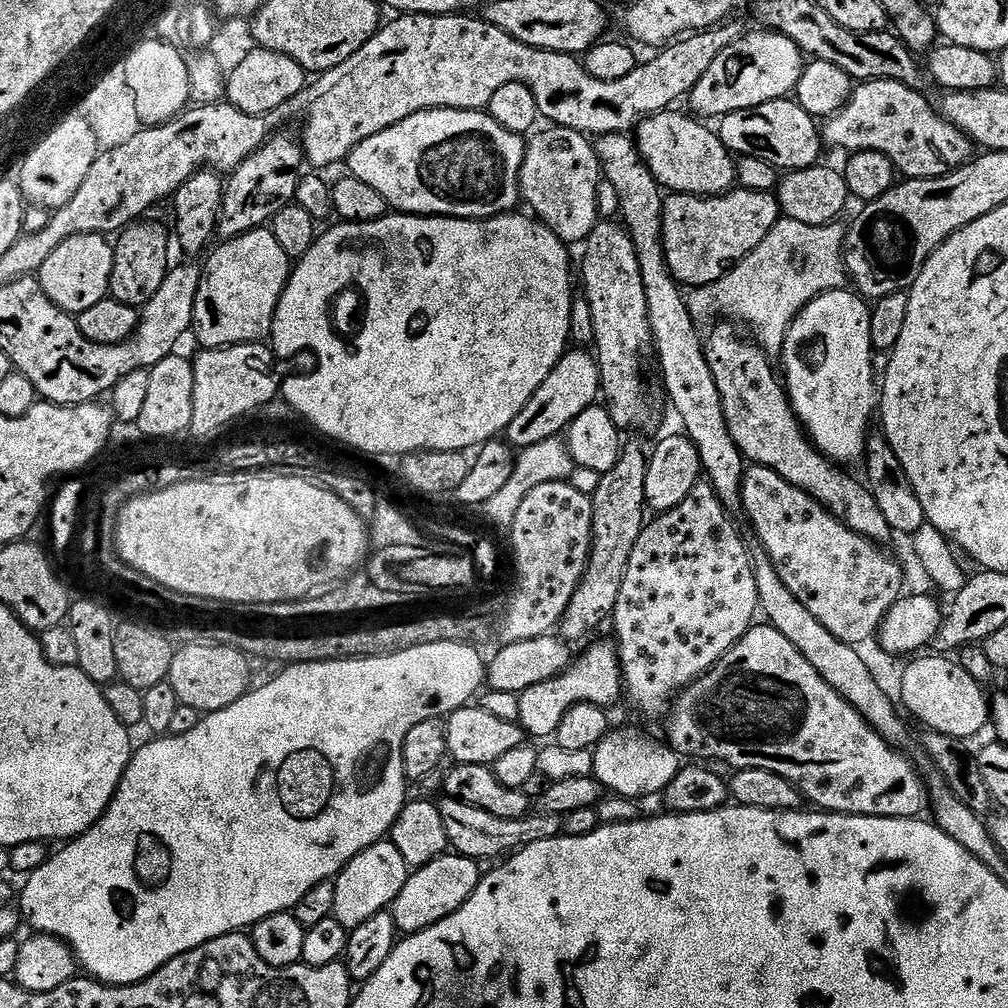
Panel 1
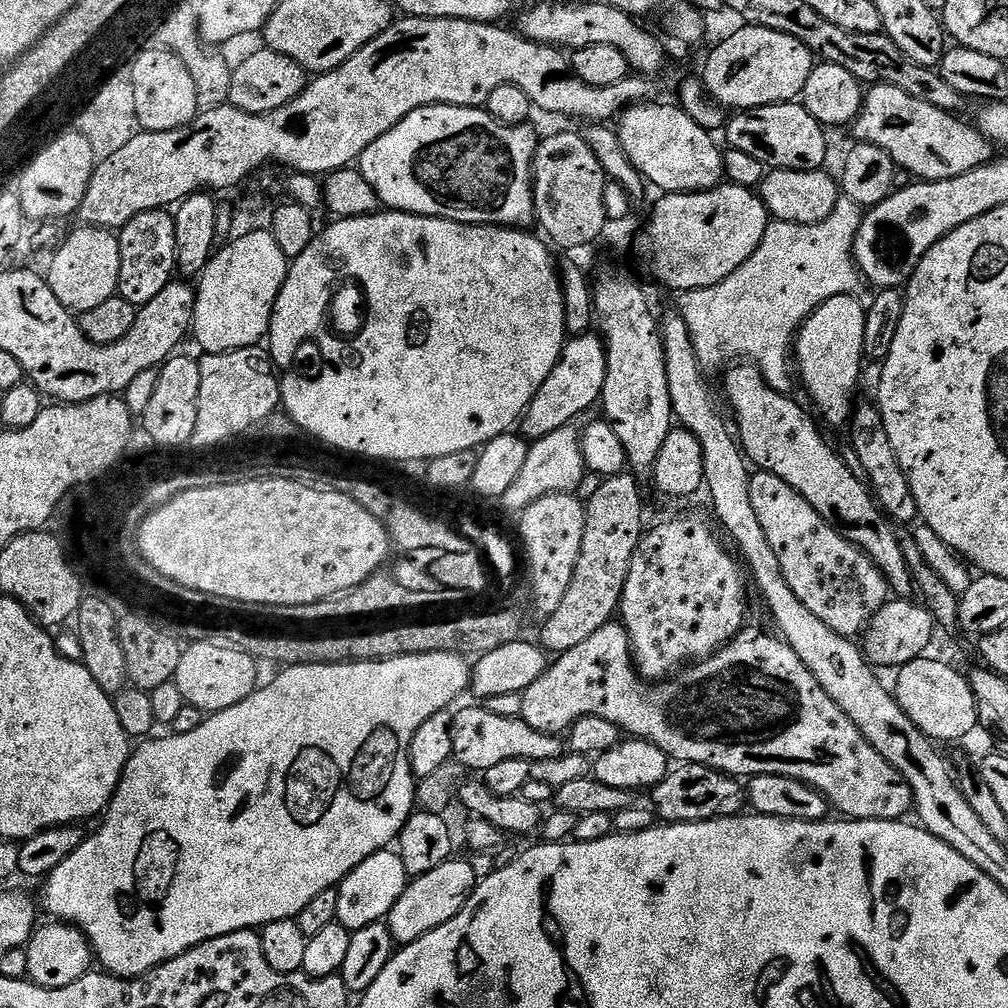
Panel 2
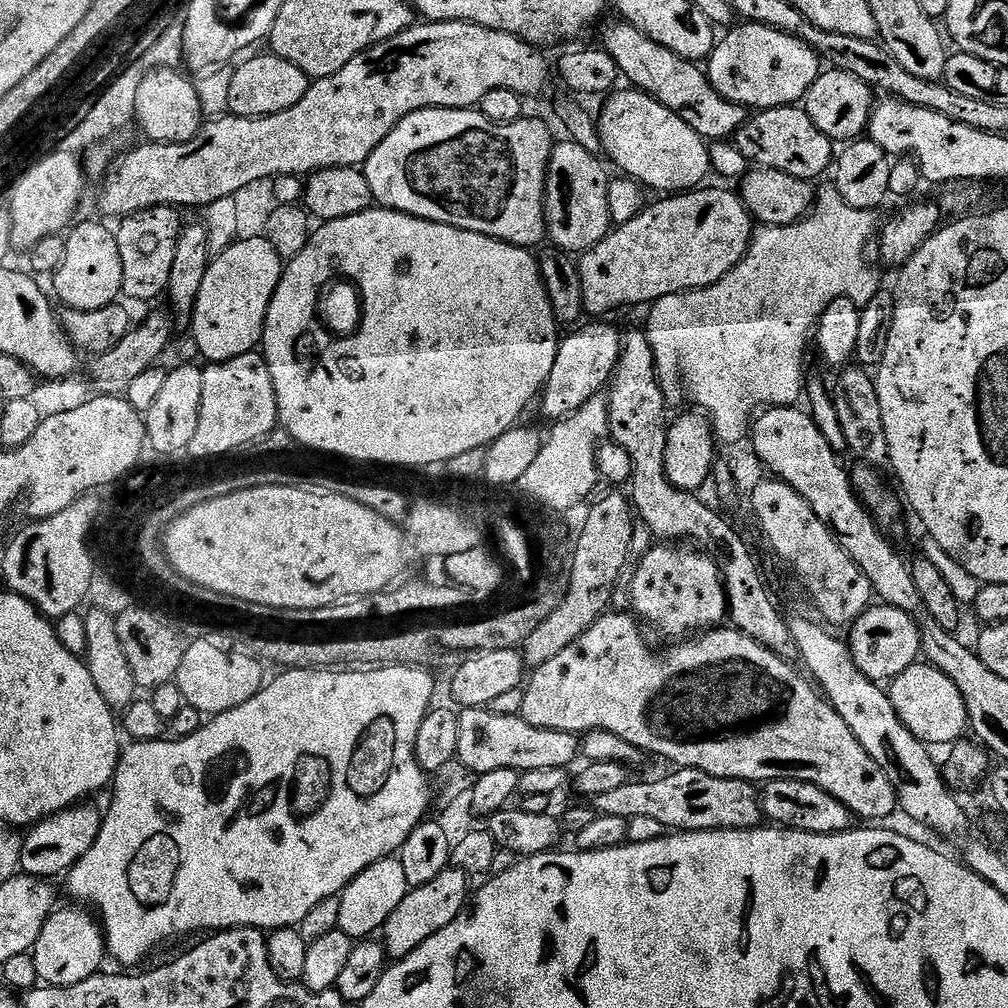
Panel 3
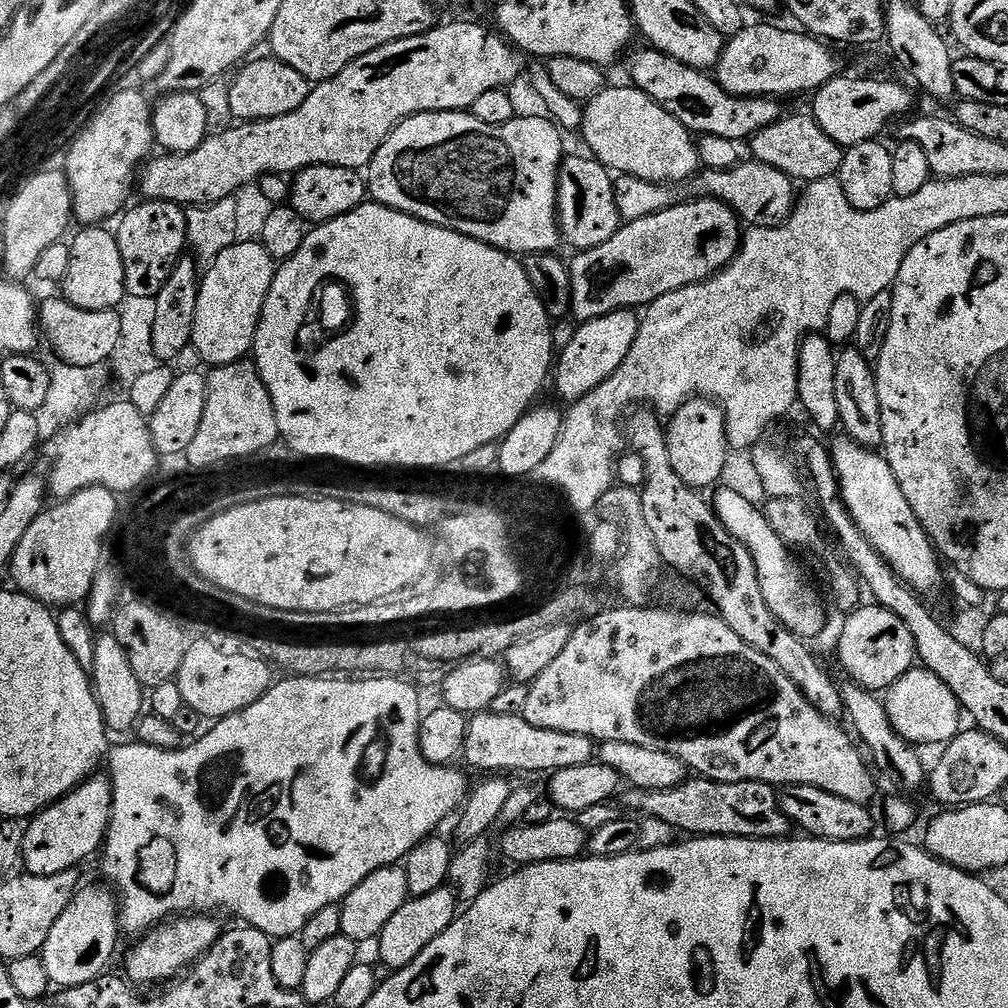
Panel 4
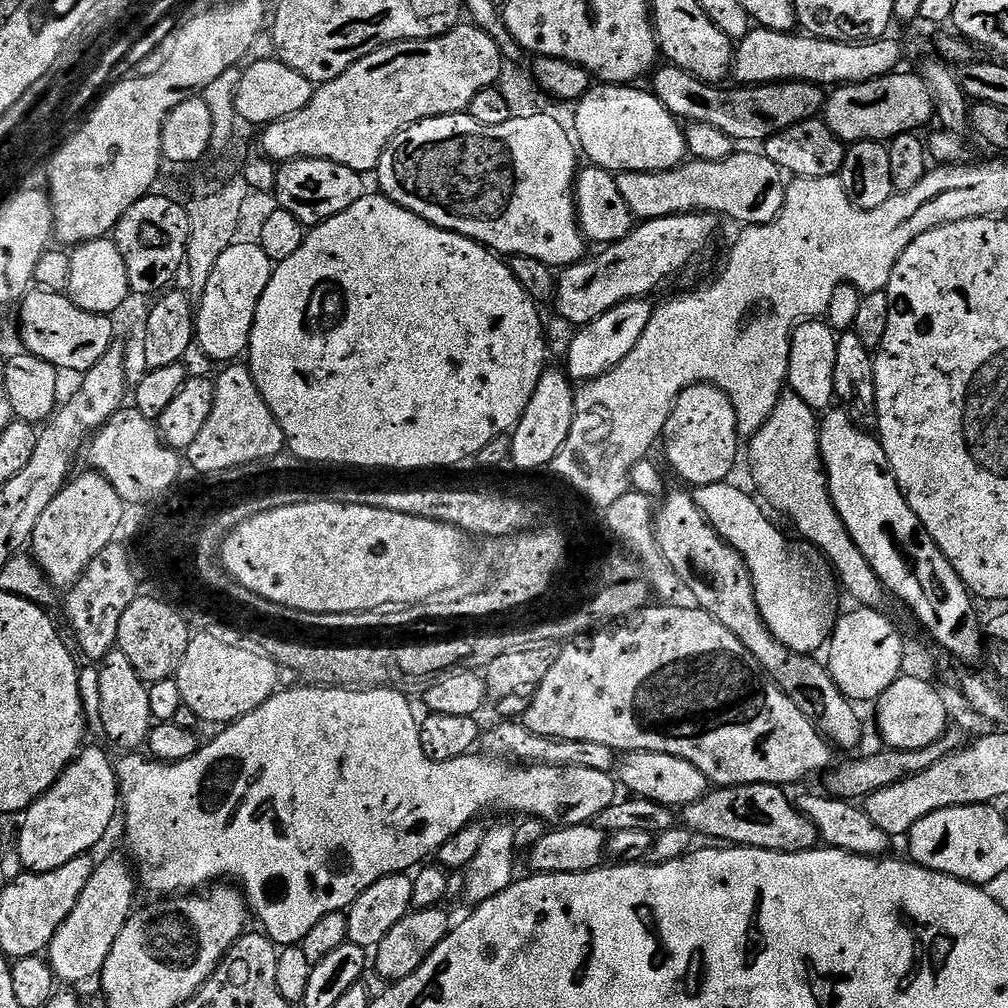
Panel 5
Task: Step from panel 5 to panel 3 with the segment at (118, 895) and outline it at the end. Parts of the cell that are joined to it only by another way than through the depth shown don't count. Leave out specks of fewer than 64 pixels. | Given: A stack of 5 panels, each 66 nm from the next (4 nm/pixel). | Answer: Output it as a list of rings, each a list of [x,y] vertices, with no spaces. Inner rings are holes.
[[[61,907],[53,911],[46,926],[42,926],[42,934],[38,934],[38,942],[32,947],[34,966],[38,966],[38,981],[49,988],[65,988],[86,982],[86,978],[103,969],[100,967],[106,961],[104,929],[97,917],[83,907],[72,907],[76,908]]]

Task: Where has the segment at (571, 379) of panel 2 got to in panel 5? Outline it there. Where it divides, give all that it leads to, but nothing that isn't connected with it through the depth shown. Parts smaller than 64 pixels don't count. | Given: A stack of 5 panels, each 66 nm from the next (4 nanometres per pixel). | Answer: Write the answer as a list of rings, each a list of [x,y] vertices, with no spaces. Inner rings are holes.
[[[651,299],[627,300],[618,306],[611,308],[606,314],[602,314],[594,322],[583,325],[580,332],[568,344],[568,365],[566,371],[573,381],[587,382],[597,380],[600,376],[612,372],[630,350],[642,338],[646,326],[650,322],[654,311],[654,304]]]

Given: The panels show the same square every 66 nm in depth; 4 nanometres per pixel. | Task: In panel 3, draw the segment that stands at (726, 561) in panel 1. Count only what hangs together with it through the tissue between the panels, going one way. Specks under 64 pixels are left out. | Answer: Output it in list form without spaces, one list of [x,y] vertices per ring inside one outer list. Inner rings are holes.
[[[684,542],[653,543],[631,569],[631,611],[667,642],[680,642],[701,630],[723,625],[728,616],[728,595],[720,567],[707,552],[686,545]]]

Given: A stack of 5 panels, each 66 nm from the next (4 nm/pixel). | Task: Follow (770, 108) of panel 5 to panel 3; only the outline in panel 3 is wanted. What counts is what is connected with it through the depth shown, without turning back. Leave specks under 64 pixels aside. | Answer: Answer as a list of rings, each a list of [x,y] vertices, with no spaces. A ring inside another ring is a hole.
[[[615,22],[604,32],[602,47],[614,58],[620,68],[621,77],[629,80],[633,89],[653,96],[666,110],[678,114],[690,130],[694,130],[703,140],[715,142],[735,137],[738,129],[748,121],[749,109],[728,101],[718,94],[718,90],[708,81],[708,73],[699,63],[683,60],[674,50],[666,50],[654,42],[642,30],[627,22]]]

